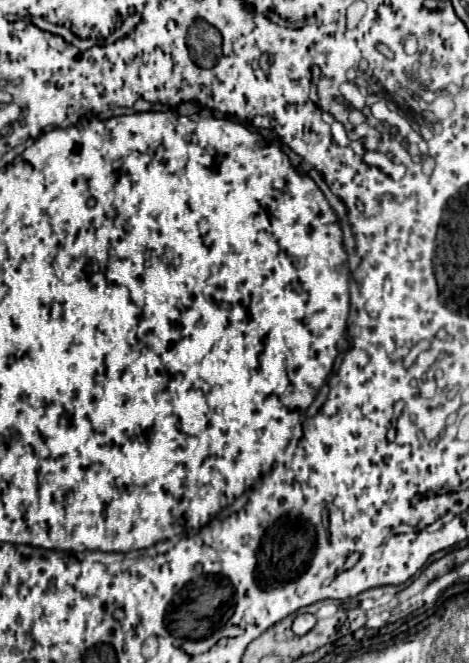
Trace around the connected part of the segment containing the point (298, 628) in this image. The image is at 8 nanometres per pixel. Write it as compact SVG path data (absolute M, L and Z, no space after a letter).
M299 614L293 622L293 630L295 630L295 634L301 636L301 634L307 634L309 630L313 630L315 624L317 624L317 618L313 614Z

